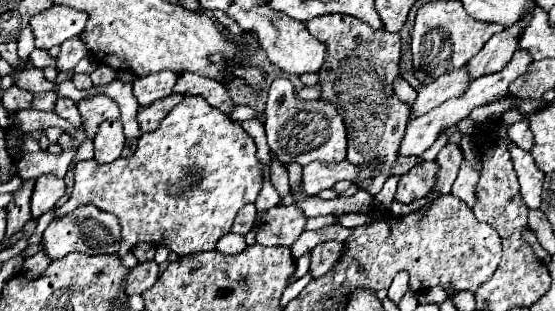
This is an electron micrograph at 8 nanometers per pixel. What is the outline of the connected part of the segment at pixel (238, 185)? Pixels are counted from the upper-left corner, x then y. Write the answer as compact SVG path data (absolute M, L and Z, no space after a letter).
M185 96L155 130L145 132L139 138L137 150L131 158L119 158L107 166L97 164L95 160L77 162L73 194L67 204L55 210L55 220L83 204L93 204L101 210L115 212L123 226L119 256L131 252L139 242L167 246L181 256L215 250L217 240L231 230L239 208L247 202L255 202L263 186L261 162L257 160L255 150L253 138L241 128L239 122L229 120L221 110L209 106L199 96Z

